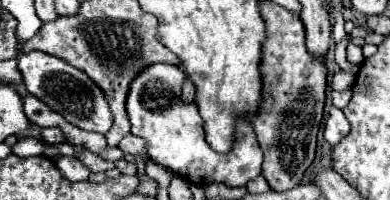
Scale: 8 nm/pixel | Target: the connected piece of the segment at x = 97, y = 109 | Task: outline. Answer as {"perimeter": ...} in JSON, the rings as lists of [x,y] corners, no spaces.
{"perimeter":[[[43,52],[21,54],[19,70],[23,74],[25,88],[33,96],[41,98],[49,108],[59,112],[73,126],[79,126],[79,128],[91,130],[91,132],[101,132],[101,134],[105,134],[111,128],[113,116],[103,98],[103,92],[101,92],[101,88],[97,88],[97,84],[93,84],[93,80],[89,80],[89,76],[85,76],[85,72],[73,68],[71,64],[63,62],[61,58],[55,58],[55,56],[43,54]]]}

